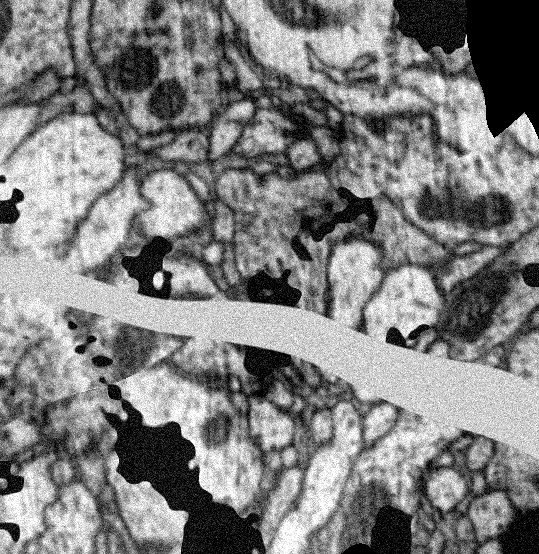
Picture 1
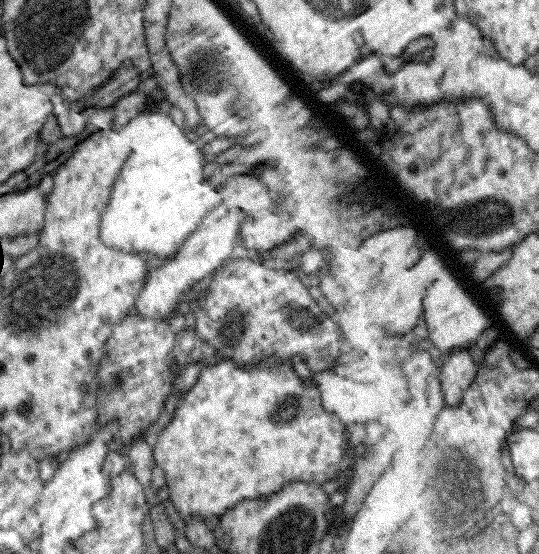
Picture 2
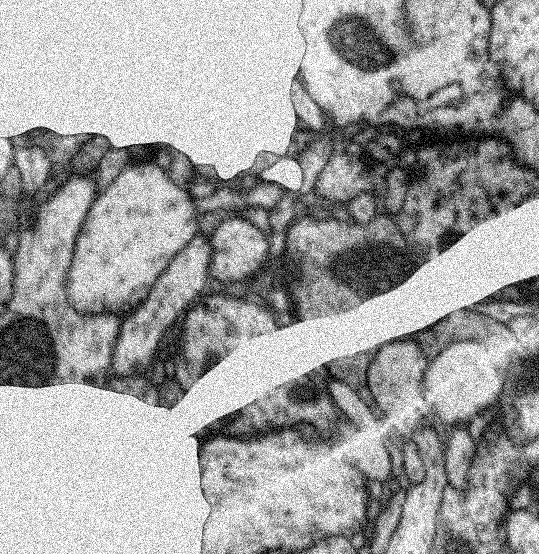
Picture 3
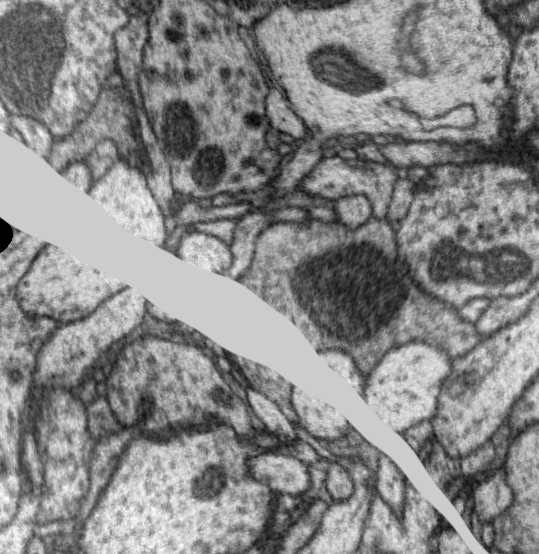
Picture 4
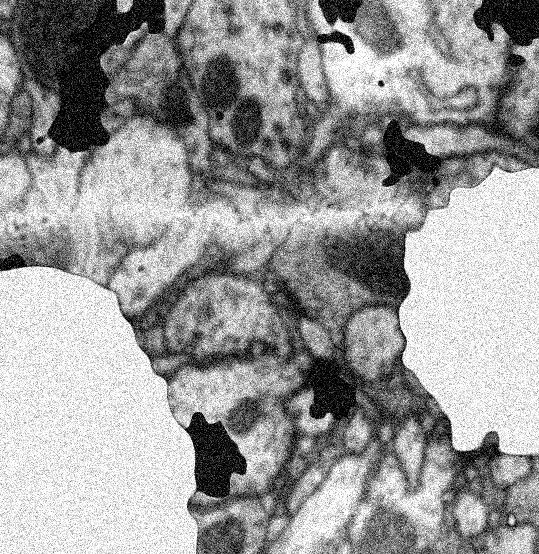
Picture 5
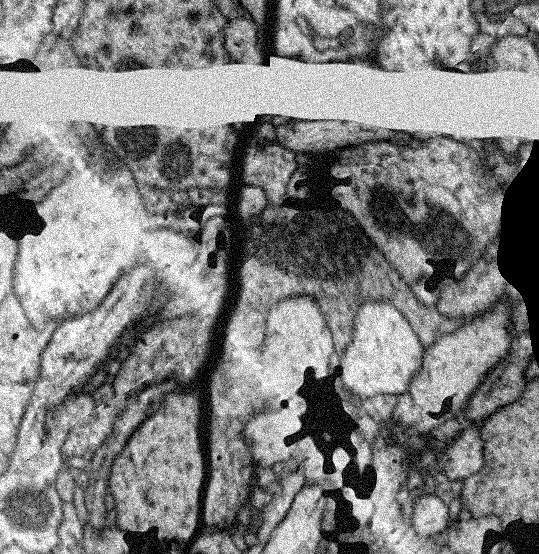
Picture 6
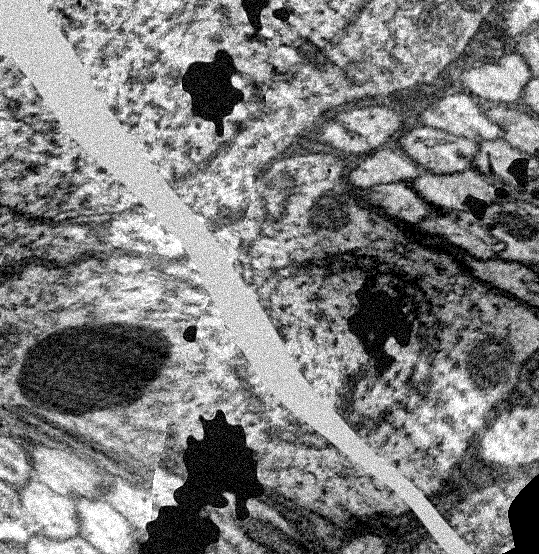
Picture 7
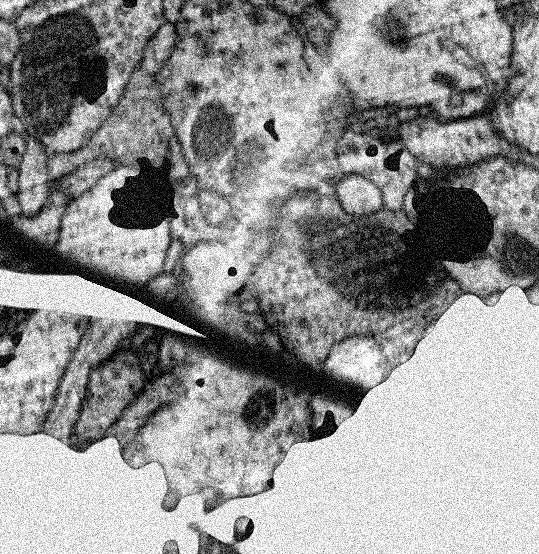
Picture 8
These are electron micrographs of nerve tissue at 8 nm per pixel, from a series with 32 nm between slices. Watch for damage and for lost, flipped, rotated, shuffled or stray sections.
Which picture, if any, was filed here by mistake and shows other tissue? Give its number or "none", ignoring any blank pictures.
7

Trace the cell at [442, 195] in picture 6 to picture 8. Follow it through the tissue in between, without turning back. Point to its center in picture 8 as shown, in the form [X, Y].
[500, 229]

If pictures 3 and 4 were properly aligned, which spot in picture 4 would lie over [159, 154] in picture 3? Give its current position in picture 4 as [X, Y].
[145, 160]

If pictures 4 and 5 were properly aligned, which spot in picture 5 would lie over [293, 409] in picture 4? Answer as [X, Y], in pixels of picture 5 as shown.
[344, 336]

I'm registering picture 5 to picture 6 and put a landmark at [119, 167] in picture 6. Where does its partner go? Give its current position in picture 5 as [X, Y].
[199, 119]

